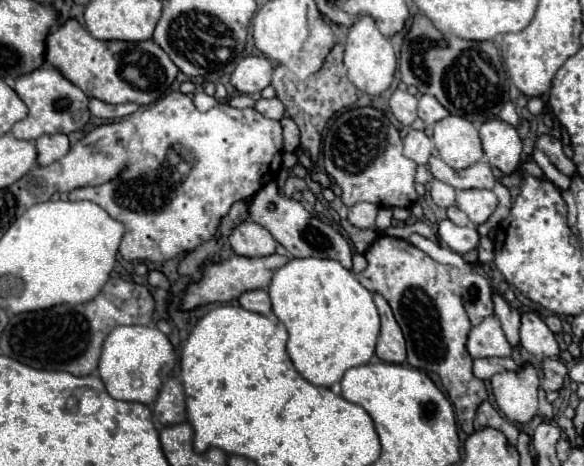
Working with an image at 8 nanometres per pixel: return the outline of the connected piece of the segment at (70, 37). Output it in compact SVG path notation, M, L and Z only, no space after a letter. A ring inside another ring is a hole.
M75 18L65 20L59 28L47 34L45 64L57 68L89 98L97 98L105 104L137 102L139 106L147 106L167 94L165 90L169 90L175 76L179 74L179 68L153 40L95 40Z

